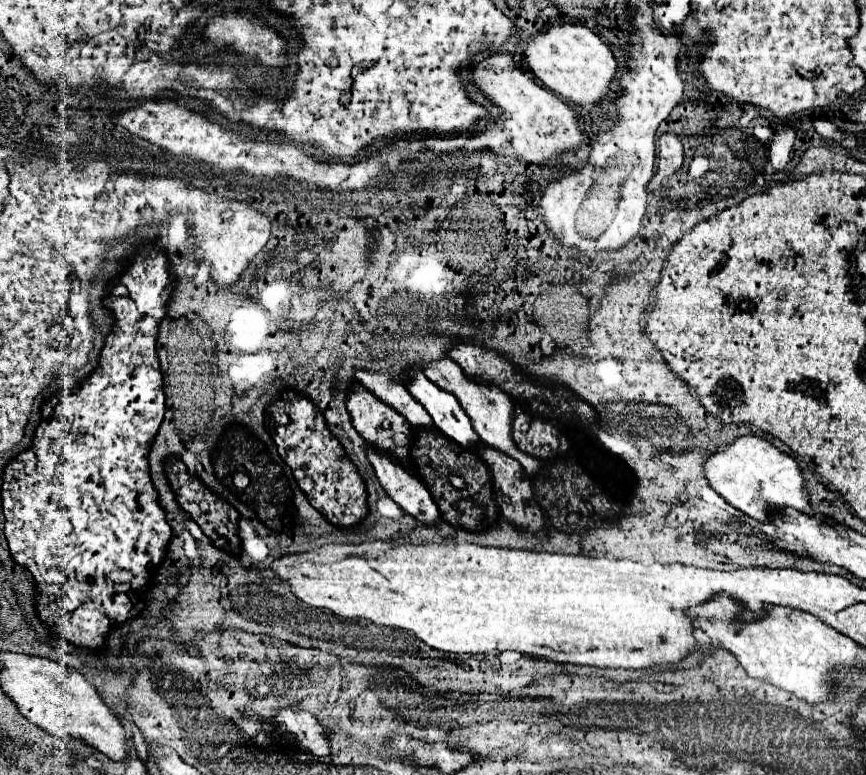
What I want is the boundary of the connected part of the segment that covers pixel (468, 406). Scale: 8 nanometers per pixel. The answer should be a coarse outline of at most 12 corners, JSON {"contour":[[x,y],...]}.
{"contour":[[451,358],[423,372],[451,392],[487,446],[527,474],[539,464],[511,438],[513,402],[493,384],[465,376]]}

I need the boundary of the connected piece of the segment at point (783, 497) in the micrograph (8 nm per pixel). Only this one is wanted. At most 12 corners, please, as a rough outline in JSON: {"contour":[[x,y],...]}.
{"contour":[[757,436],[711,448],[703,474],[755,520],[815,514],[799,464]]}

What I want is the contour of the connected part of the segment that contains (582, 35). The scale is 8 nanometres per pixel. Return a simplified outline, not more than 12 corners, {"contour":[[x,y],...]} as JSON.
{"contour":[[547,24],[521,42],[545,88],[595,110],[617,60],[591,30]]}

